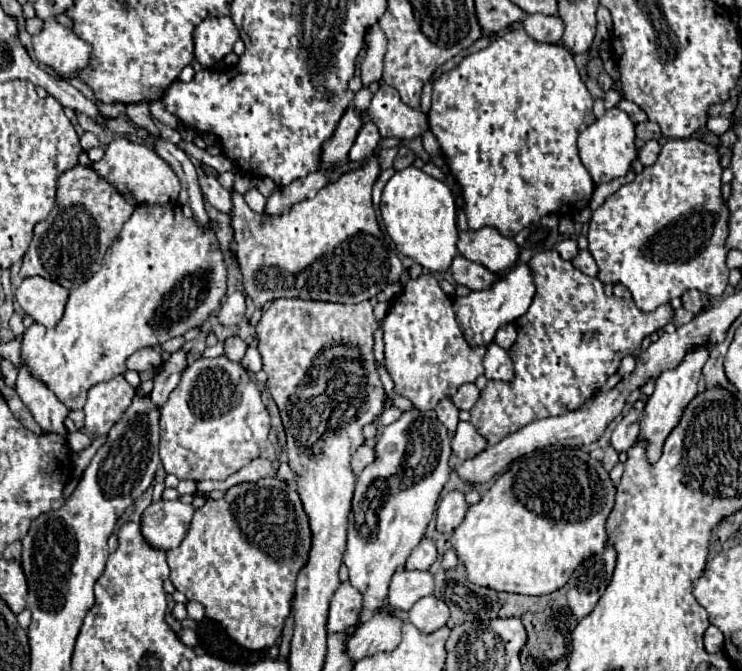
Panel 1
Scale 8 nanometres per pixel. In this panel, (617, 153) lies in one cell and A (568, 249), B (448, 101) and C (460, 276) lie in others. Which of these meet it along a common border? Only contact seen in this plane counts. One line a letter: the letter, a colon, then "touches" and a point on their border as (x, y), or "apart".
A: apart
B: touches (580, 156)
C: apart

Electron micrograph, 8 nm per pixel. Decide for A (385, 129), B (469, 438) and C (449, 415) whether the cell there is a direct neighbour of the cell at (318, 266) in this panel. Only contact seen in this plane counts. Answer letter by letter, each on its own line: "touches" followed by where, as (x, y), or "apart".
A: apart
B: apart
C: apart

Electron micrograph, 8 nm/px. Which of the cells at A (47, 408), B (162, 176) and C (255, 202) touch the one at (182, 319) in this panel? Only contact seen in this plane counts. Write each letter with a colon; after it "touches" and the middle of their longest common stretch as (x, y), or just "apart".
A: touches (46, 386)
B: touches (156, 204)
C: apart

